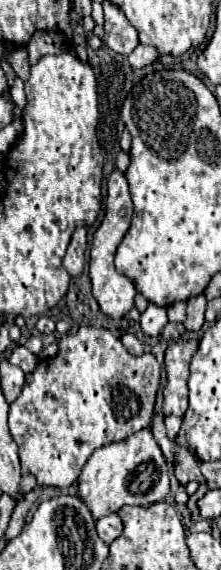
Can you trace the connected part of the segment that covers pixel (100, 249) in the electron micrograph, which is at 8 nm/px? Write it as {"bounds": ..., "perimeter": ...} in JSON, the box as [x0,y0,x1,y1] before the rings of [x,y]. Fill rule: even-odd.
{"bounds":[90,168,136,318],"perimeter":[[[118,168],[110,174],[108,178],[108,198],[106,198],[106,214],[100,226],[94,232],[92,240],[92,254],[90,254],[90,282],[92,282],[92,296],[96,298],[102,314],[110,318],[122,318],[134,308],[134,296],[136,288],[134,282],[114,270],[114,254],[118,244],[122,242],[126,230],[130,228],[130,218],[132,218],[132,200],[128,192],[128,182],[124,172]]]}

